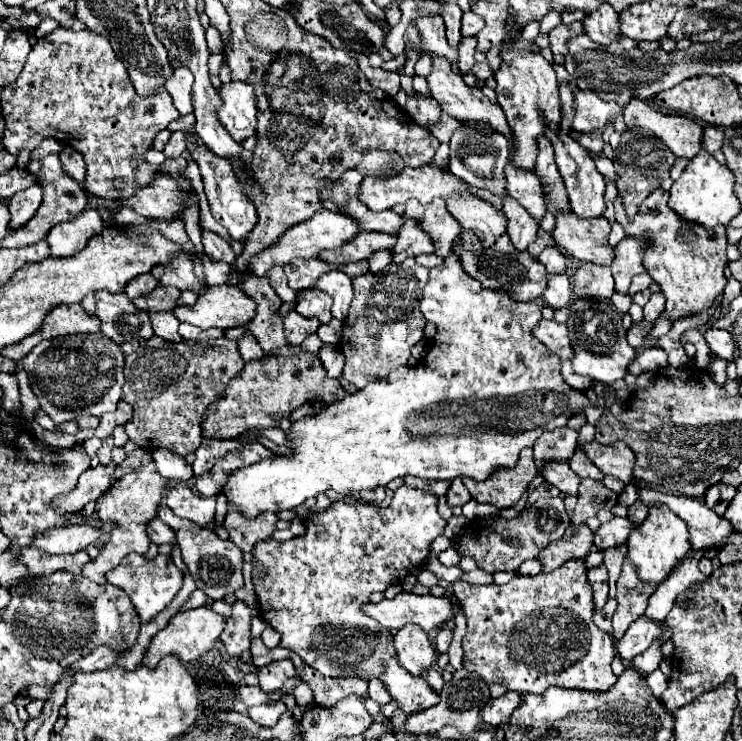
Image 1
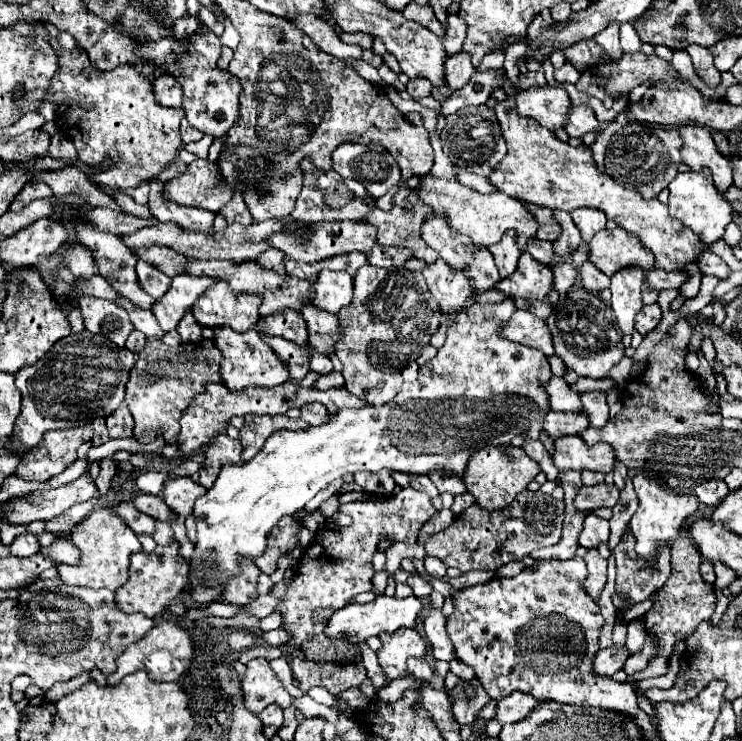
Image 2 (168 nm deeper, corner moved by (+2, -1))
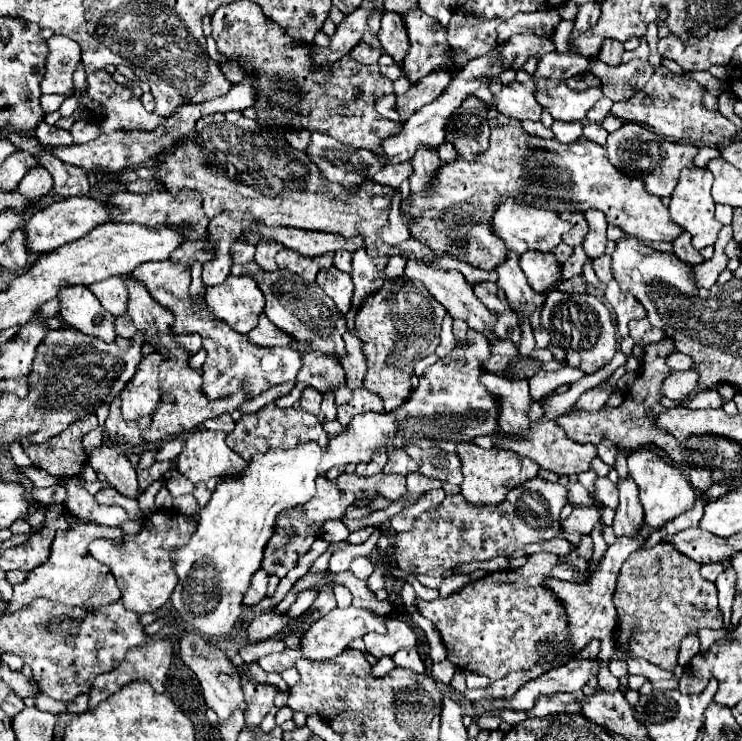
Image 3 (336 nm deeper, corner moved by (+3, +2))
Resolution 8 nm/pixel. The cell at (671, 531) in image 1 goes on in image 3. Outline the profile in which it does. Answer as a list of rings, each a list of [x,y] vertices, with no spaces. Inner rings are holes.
[[[655,450],[631,452],[627,462],[629,462],[629,476],[635,480],[635,484],[639,488],[639,500],[645,510],[645,516],[643,516],[645,524],[659,528],[659,526],[667,524],[669,520],[673,520],[675,516],[691,510],[697,504],[695,488],[687,482],[687,478],[675,466],[661,460]]]

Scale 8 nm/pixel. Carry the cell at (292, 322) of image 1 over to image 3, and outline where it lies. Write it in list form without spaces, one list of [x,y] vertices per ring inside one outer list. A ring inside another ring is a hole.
[[[265,314],[259,316],[259,324],[247,334],[247,338],[259,346],[297,346],[297,340],[293,340],[287,332],[271,324]]]

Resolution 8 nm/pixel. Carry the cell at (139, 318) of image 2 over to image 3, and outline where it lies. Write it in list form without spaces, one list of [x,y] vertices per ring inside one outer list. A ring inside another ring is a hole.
[[[121,276],[107,278],[103,282],[89,284],[89,290],[101,300],[101,304],[113,314],[121,316],[121,312],[127,312],[127,298],[125,298],[125,284]]]

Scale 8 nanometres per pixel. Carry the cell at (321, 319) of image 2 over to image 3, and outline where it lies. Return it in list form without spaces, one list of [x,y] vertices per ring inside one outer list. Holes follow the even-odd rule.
[[[345,332],[345,356],[337,358],[339,364],[345,370],[345,380],[351,390],[357,390],[363,386],[365,378],[365,356],[361,352],[361,340],[353,332]]]

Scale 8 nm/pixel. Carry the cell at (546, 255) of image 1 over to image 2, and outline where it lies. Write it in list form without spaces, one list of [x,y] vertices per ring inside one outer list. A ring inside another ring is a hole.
[[[560,263],[560,265],[552,267],[552,271],[554,271],[554,289],[558,289],[560,295],[566,295],[570,291],[570,287],[576,283],[578,271],[570,263]]]

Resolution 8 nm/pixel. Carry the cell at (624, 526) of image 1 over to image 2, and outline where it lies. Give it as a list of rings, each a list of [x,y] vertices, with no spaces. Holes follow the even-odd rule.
[[[588,515],[586,521],[584,521],[584,529],[582,533],[578,535],[578,543],[586,549],[590,547],[596,547],[598,543],[604,543],[608,541],[608,535],[610,535],[610,525],[606,519],[600,519],[596,515]]]

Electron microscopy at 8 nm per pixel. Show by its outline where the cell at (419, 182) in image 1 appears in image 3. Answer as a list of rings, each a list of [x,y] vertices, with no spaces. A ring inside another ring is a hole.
[[[503,198],[495,212],[493,212],[493,220],[491,220],[491,232],[501,238],[509,250],[517,252],[517,254],[523,254],[523,252],[529,252],[529,250],[539,250],[539,252],[549,252],[553,250],[559,242],[561,242],[561,236],[571,228],[571,224],[563,222],[555,212],[551,210],[541,210],[541,208],[535,208],[535,206],[529,206],[517,198]]]

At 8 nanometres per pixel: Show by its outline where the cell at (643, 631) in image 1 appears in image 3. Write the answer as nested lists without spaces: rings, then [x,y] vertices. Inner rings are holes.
[[[573,658],[565,666],[551,668],[549,672],[541,674],[535,680],[529,680],[525,686],[519,688],[519,692],[513,696],[513,700],[505,704],[497,702],[475,702],[473,716],[485,716],[493,708],[513,708],[513,710],[529,710],[533,708],[533,700],[541,694],[553,694],[553,692],[577,692],[583,690],[583,686],[599,674],[601,662],[599,660],[583,660]]]

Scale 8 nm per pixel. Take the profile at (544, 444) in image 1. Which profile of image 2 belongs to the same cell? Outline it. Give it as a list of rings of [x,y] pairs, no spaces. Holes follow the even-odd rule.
[[[584,409],[580,413],[554,413],[554,411],[550,411],[544,417],[544,431],[552,439],[564,437],[564,435],[578,435],[588,425],[590,423],[588,423],[588,415]]]

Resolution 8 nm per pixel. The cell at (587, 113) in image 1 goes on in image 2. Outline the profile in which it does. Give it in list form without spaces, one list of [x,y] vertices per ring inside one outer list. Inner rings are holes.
[[[528,87],[516,97],[516,107],[522,117],[536,119],[542,127],[554,131],[560,129],[568,115],[568,95],[564,89],[546,87]]]

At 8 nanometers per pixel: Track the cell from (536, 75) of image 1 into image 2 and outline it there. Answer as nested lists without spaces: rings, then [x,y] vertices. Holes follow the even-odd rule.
[[[512,99],[498,103],[494,111],[508,147],[508,153],[488,177],[498,191],[538,207],[564,211],[574,211],[580,207],[600,209],[610,221],[638,235],[642,245],[654,253],[656,267],[664,271],[682,271],[686,263],[696,259],[700,245],[702,249],[708,249],[708,245],[704,245],[686,225],[668,215],[668,207],[664,203],[658,199],[644,199],[638,195],[638,191],[618,185],[606,171],[598,169],[590,147],[570,147],[568,143],[558,141],[550,129],[542,127],[534,119],[518,117]]]

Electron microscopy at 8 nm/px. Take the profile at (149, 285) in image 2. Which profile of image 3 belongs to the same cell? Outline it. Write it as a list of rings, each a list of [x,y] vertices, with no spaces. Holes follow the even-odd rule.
[[[171,260],[163,262],[145,262],[133,270],[133,276],[139,278],[149,294],[155,298],[157,290],[157,302],[167,306],[175,314],[173,330],[177,334],[201,334],[203,348],[207,350],[207,360],[203,364],[203,392],[209,398],[225,398],[241,388],[245,388],[251,396],[257,396],[265,392],[267,388],[283,382],[295,382],[297,368],[301,368],[301,356],[293,348],[265,348],[251,344],[245,334],[237,334],[229,324],[223,320],[215,320],[213,312],[209,312],[201,302],[193,304],[189,298],[189,284],[191,274],[185,264],[175,264]],[[159,288],[171,288],[169,292],[159,292]]]

